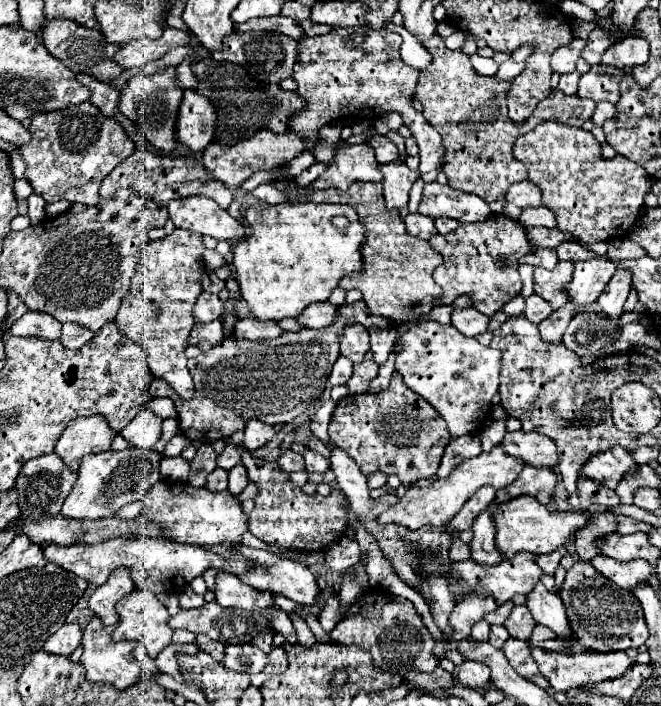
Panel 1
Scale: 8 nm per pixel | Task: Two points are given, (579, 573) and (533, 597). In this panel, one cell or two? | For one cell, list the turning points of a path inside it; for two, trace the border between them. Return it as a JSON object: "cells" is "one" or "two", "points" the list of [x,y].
{"cells":"two","points":[[557,593],[563,600],[569,620],[569,627],[572,629],[570,640]]}

